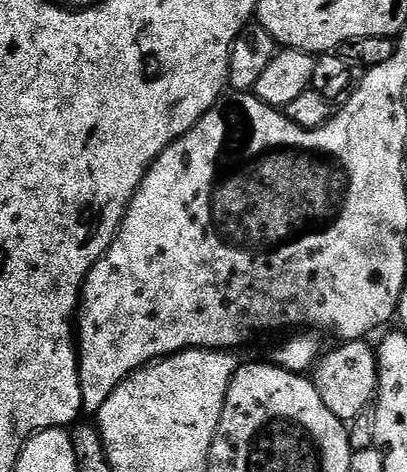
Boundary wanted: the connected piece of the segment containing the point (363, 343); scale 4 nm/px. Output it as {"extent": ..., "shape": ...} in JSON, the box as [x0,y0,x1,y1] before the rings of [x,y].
{"extent":[309,339,379,422],"shape":[[[366,339],[336,343],[332,352],[324,351],[320,355],[309,376],[317,394],[321,394],[321,402],[344,422],[364,415],[372,407],[379,390],[379,358],[376,349],[367,343]]]}

